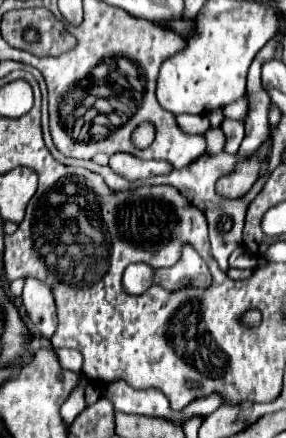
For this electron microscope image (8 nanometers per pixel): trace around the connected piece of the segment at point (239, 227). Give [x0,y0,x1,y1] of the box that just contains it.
[127,152,256,270]

